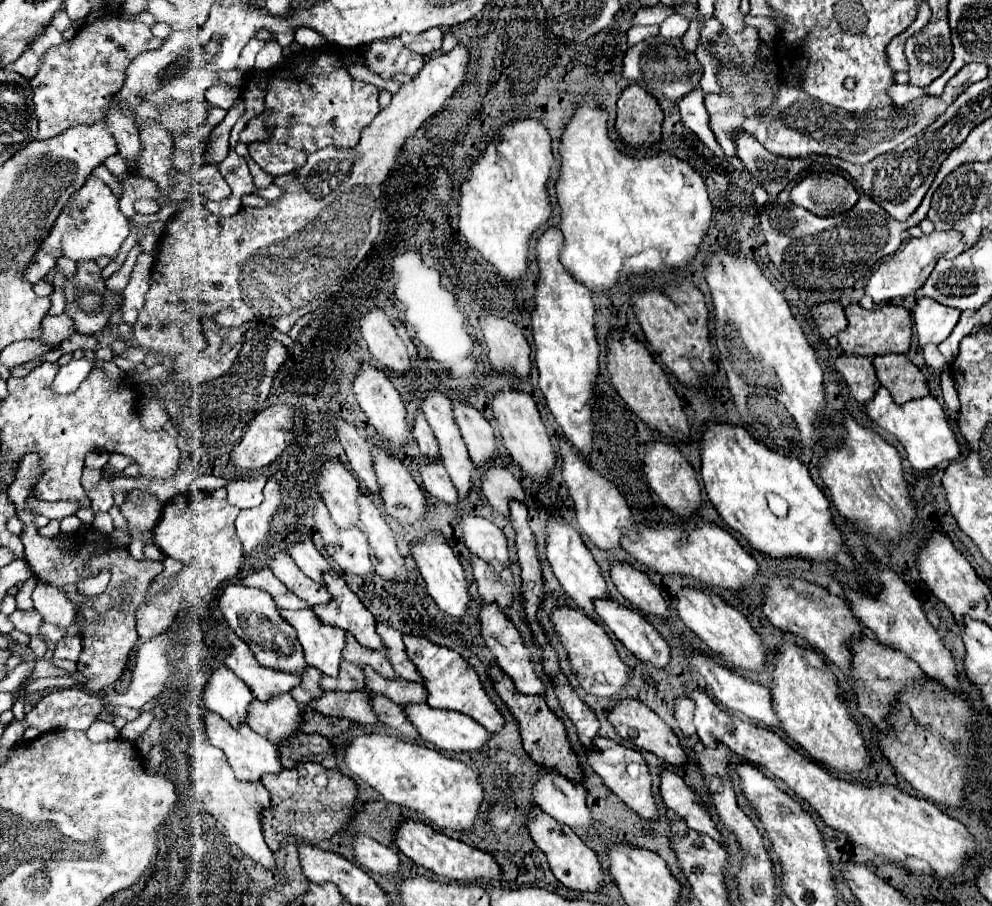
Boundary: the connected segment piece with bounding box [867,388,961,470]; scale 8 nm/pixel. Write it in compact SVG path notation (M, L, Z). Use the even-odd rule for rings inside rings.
M879 388L875 398L867 404L867 414L873 422L889 430L903 444L913 470L931 470L941 462L951 462L961 456L961 446L947 422L947 414L933 396L925 396L901 406L891 400L891 394L885 388Z

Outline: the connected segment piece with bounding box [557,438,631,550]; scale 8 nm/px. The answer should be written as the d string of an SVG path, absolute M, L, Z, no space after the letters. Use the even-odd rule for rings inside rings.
M559 440L559 454L563 458L561 464L561 474L565 480L565 486L569 490L569 496L575 504L575 518L579 528L591 538L591 542L599 548L605 550L613 550L619 548L619 538L621 538L621 528L623 526L631 526L631 510L625 502L625 498L619 494L619 490L603 476L599 474L595 468L589 466L589 462L581 456L577 456L577 452L573 450L573 446L563 440Z

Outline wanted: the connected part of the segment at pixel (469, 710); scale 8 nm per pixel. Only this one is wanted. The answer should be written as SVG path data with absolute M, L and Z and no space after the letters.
M405 634L403 642L405 642L405 652L407 652L409 660L415 664L417 672L423 678L423 686L427 688L427 694L429 694L427 704L431 708L457 710L461 714L471 716L475 722L479 722L489 732L501 730L503 716L497 712L495 704L491 702L487 692L483 690L477 672L457 652L443 648L443 646L437 646L421 636L411 636L411 634Z

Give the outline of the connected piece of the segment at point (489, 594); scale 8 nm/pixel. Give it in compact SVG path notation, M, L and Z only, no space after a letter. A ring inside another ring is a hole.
M471 554L471 572L473 580L477 582L477 590L485 602L497 604L501 610L507 610L507 606L513 600L513 576L509 570L495 572L491 564Z

